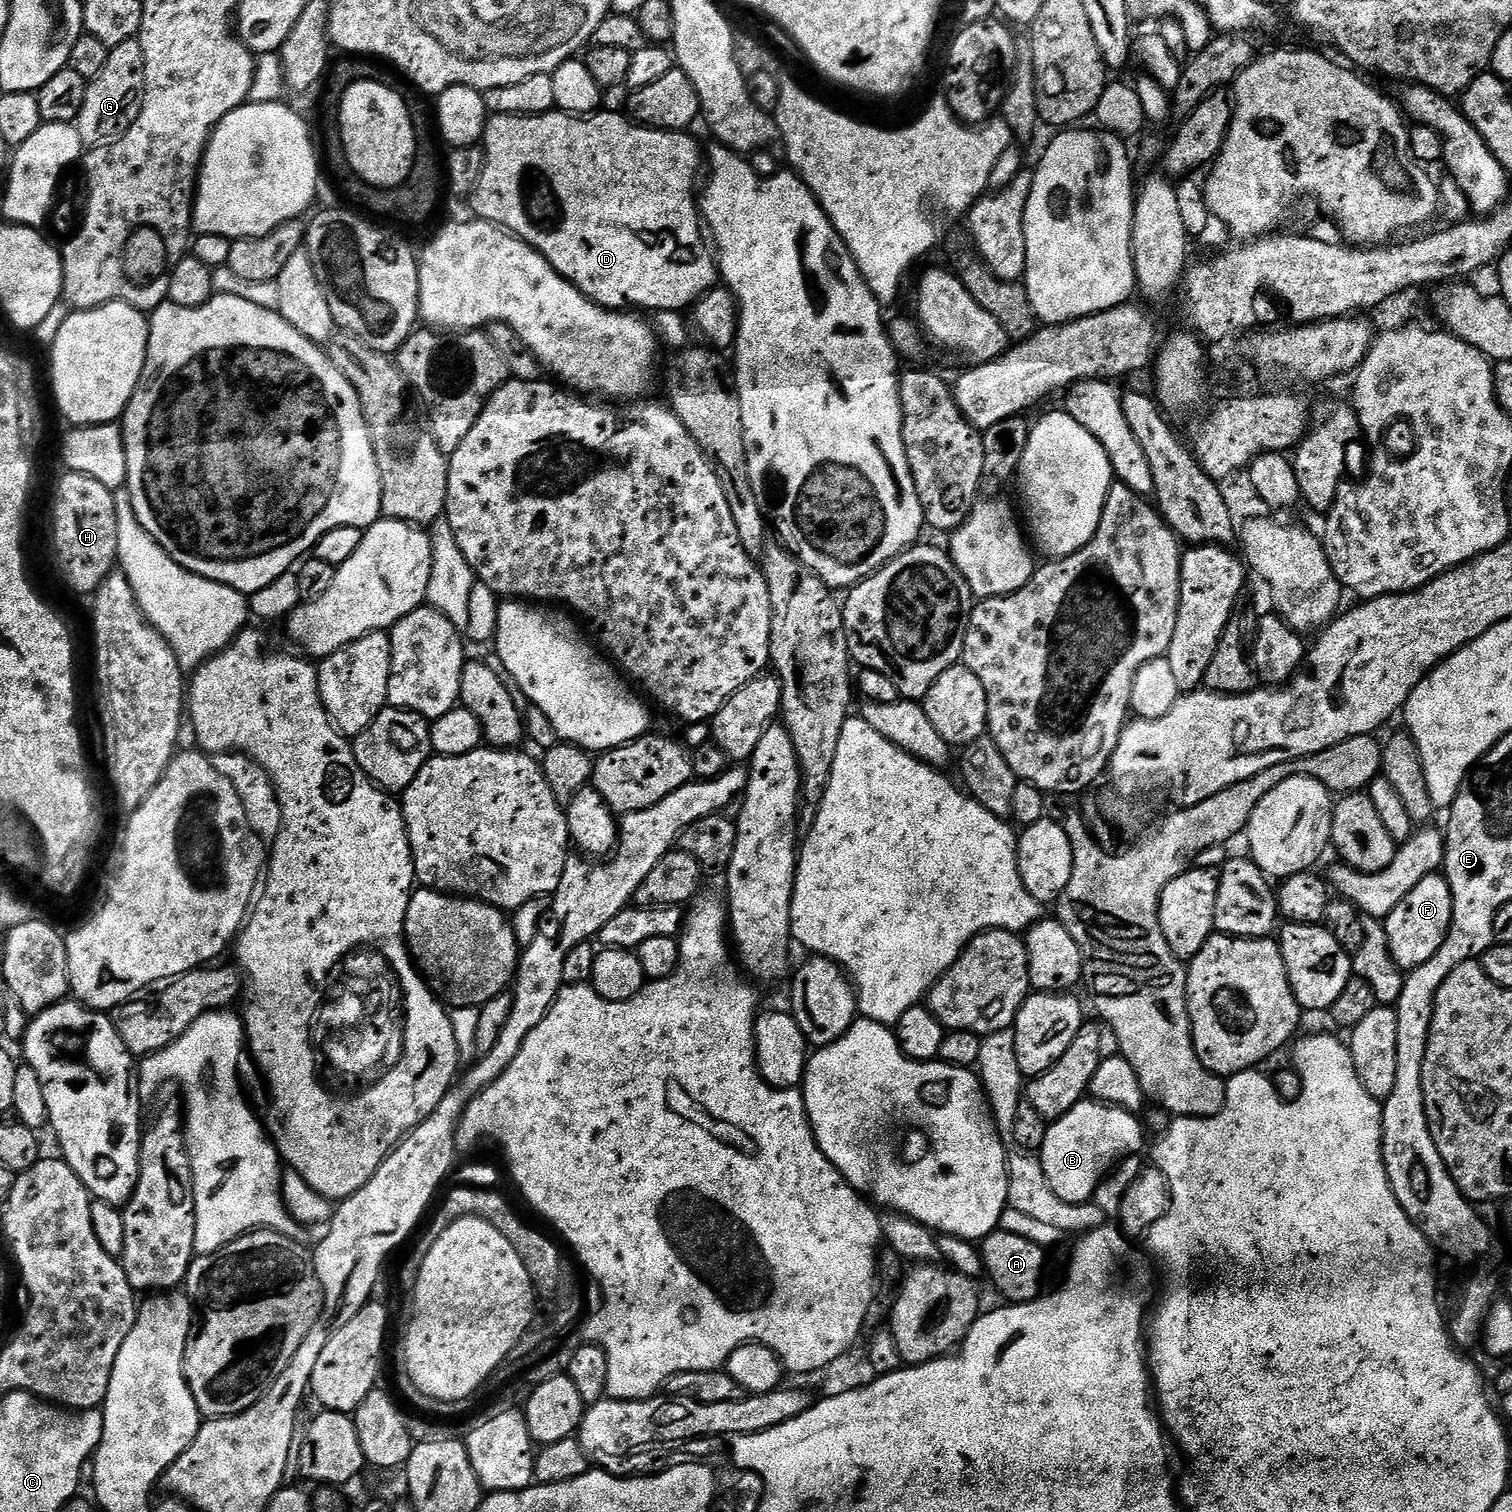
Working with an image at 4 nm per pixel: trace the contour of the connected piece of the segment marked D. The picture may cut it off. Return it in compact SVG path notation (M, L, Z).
M553 110L553 111L550 111L550 112L545 112L545 113L544 113L544 115L543 115L543 116L492 116L492 117L491 117L491 119L489 119L489 121L488 121L488 123L487 123L487 125L486 125L486 127L485 127L485 129L484 129L484 135L483 135L483 137L482 137L482 147L483 147L483 149L484 149L484 151L485 151L485 153L486 153L486 155L485 155L485 158L484 158L484 169L483 169L483 170L482 170L482 174L481 174L481 175L480 175L480 181L478 181L478 183L477 183L477 184L476 184L476 189L474 189L474 190L473 190L473 192L472 192L472 195L471 195L471 197L470 197L470 203L472 203L472 208L473 208L473 210L474 210L474 211L476 211L476 212L473 212L473 213L475 213L475 215L476 215L476 216L477 216L477 217L479 217L479 219L482 219L482 220L486 220L486 221L488 221L488 223L489 223L489 224L495 224L495 225L497 225L497 226L499 226L499 227L501 227L501 228L503 228L503 229L504 229L504 231L506 231L506 232L510 232L510 233L512 233L512 235L514 235L514 236L516 236L516 237L517 237L517 238L518 238L518 239L520 239L520 240L525 240L525 242L526 242L526 243L527 243L527 244L528 244L528 245L529 245L529 246L531 246L531 248L532 248L532 249L533 249L533 250L535 250L535 252L541 252L541 253L542 253L542 254L543 254L543 255L544 255L544 257L546 257L546 258L547 258L547 260L548 260L548 261L549 261L549 262L550 262L550 266L554 266L554 270L558 270L558 274L562 274L562 278L566 278L566 279L567 279L567 280L568 280L568 281L570 281L570 282L571 282L571 284L573 284L573 285L574 285L574 286L575 286L575 287L576 287L576 288L577 288L577 289L578 289L578 291L580 291L580 292L581 292L581 293L582 293L582 294L586 294L586 295L587 295L587 296L588 296L588 298L589 298L589 299L590 299L590 300L593 300L593 301L594 301L594 303L596 303L596 304L600 304L600 305L602 305L602 307L603 307L603 308L611 308L611 309L613 309L613 310L620 310L620 309L623 309L623 308L624 308L624 307L625 307L625 306L631 306L631 307L632 307L632 308L633 308L633 309L636 309L636 310L644 310L644 309L640 309L640 308L652 308L652 309L651 309L651 311L652 311L652 312L653 312L653 313L658 313L658 312L662 312L662 311L674 311L674 312L680 312L680 311L681 311L681 310L685 310L685 309L684 309L684 308L688 308L688 309L691 309L691 308L692 308L692 307L693 307L693 305L695 305L695 303L696 303L696 301L697 301L697 300L699 300L699 299L700 299L700 297L701 297L701 296L703 296L703 295L704 295L704 293L705 293L705 292L710 292L710 291L712 291L712 289L713 289L713 288L715 288L715 287L717 287L717 284L718 284L718 260L717 260L717 257L716 257L716 256L715 256L715 255L714 255L714 252L713 252L713 249L712 249L712 248L711 248L711 247L710 247L710 244L709 244L709 241L708 241L708 240L707 240L707 239L706 239L706 236L705 236L705 233L704 233L704 232L703 232L703 231L702 231L702 212L701 212L701 209L700 209L700 208L699 208L699 207L698 207L698 196L697 196L697 193L696 193L696 196L695 196L695 194L694 194L694 193L692 193L692 183L694 183L694 182L695 182L695 180L696 180L696 171L698 171L698 170L699 170L699 168L700 168L700 144L699 144L699 142L698 142L698 141L696 141L696 140L695 140L695 138L694 138L694 137L692 137L692 136L688 136L688 135L692 135L692 134L689 134L689 133L688 133L688 132L687 132L687 131L684 131L684 130L665 130L665 129L662 129L662 128L650 128L650 127L647 127L647 126L641 126L641 125L640 125L640 124L639 124L639 123L636 123L636 122L633 122L633 121L632 121L632 120L631 120L631 119L629 119L629 117L628 117L628 116L627 116L627 115L624 115L624 116L619 116L619 114L618 114L618 113L616 113L616 112L607 112L607 110L601 110L601 111L599 111L599 112L597 112L597 113L595 113L595 114L593 114L593 115L591 115L591 116L589 116L589 117L587 117L587 118L585 118L585 117L582 117L582 116L569 116L569 115L568 115L568 113L567 113L567 112L562 112L562 111L559 111L559 110Z

